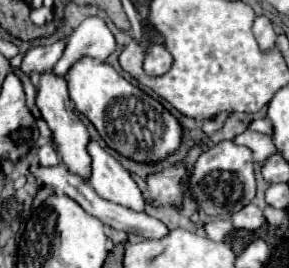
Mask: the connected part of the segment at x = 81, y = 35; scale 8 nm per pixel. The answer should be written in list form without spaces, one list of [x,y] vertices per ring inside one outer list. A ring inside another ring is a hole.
[[[87,17],[69,37],[65,53],[53,69],[57,69],[57,73],[61,73],[61,77],[65,77],[65,73],[69,71],[69,65],[73,65],[73,61],[77,61],[85,55],[105,61],[113,51],[115,51],[115,37],[111,33],[111,29],[107,27],[107,23],[101,17]]]

